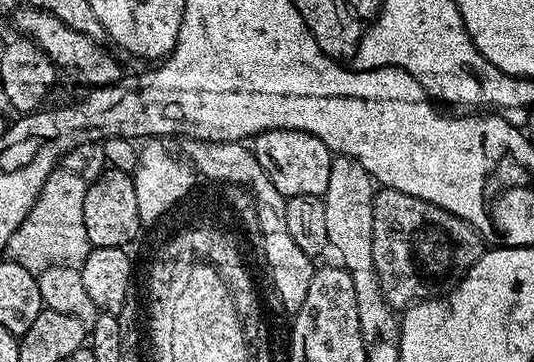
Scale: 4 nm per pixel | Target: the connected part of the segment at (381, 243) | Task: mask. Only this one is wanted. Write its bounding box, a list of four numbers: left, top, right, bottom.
[372,187,485,310]

